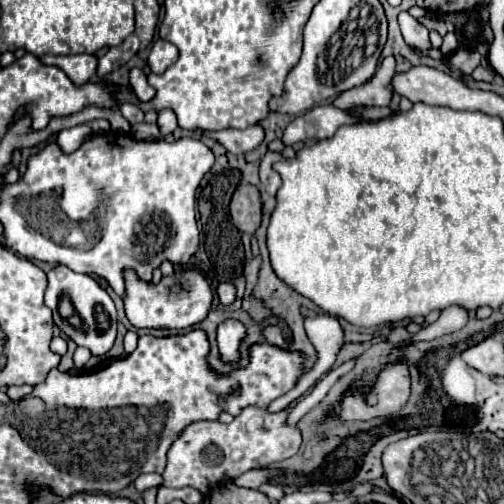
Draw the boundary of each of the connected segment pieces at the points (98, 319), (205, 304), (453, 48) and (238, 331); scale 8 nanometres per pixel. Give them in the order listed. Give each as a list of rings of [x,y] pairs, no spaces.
[[[57,265],[55,269],[51,269],[47,273],[47,279],[49,279],[49,285],[45,291],[45,305],[53,311],[55,325],[77,345],[87,347],[93,355],[107,353],[117,335],[115,303],[107,295],[107,291],[101,289],[91,275],[77,273],[65,265]]]
[[[193,269],[175,271],[171,277],[163,277],[159,285],[143,283],[133,271],[125,271],[127,295],[125,295],[125,313],[137,329],[145,327],[165,327],[165,329],[185,329],[201,321],[211,307],[213,291],[207,279]]]
[[[447,33],[443,37],[443,45],[441,45],[440,51],[443,55],[451,55],[457,51],[457,37],[455,33]]]
[[[227,319],[221,323],[221,327],[217,329],[217,343],[219,343],[219,353],[225,361],[237,359],[237,351],[243,335],[245,335],[243,323],[235,319]]]

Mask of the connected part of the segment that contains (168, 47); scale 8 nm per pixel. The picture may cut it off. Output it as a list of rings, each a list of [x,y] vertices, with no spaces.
[[[157,39],[151,47],[151,53],[147,57],[147,65],[151,67],[151,71],[155,74],[162,74],[168,67],[177,61],[177,47],[169,41]]]

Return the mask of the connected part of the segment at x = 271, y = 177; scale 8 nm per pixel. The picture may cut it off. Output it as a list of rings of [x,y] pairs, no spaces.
[[[267,151],[267,155],[263,157],[261,161],[261,167],[259,167],[259,177],[261,177],[261,183],[265,187],[265,191],[269,195],[275,195],[277,189],[281,187],[281,177],[277,175],[277,171],[273,169],[273,163],[277,161],[285,161],[285,157],[281,153],[275,153],[275,151]]]

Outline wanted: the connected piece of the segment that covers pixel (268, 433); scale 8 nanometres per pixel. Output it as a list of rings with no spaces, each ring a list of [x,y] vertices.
[[[245,407],[229,425],[219,421],[199,421],[189,425],[167,453],[167,469],[163,473],[165,487],[191,487],[207,495],[225,481],[233,481],[249,469],[269,467],[297,453],[301,433],[285,425],[287,413],[267,413],[265,409]]]

